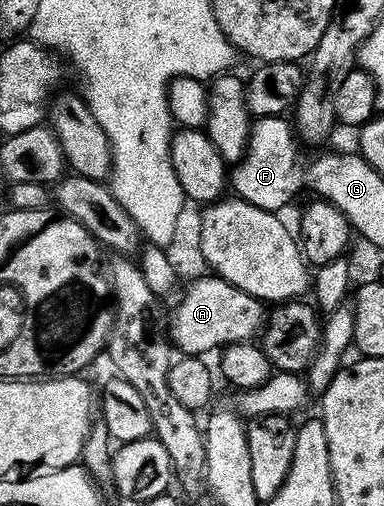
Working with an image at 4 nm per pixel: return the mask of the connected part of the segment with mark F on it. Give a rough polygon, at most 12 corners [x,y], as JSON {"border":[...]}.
{"border":[[259,116],[230,171],[235,198],[283,212],[302,181],[289,120]]}

